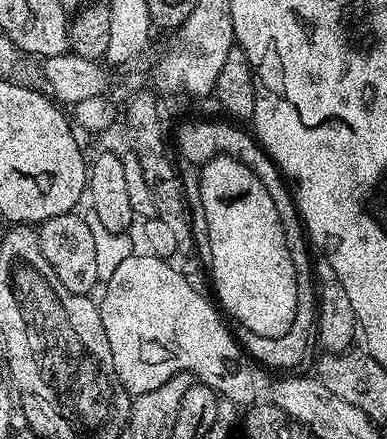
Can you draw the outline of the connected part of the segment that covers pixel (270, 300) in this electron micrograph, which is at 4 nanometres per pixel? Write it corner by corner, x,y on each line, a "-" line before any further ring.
222,156
205,161
198,179
204,185
204,209
208,209
208,225
212,225
212,245
206,251
212,256
210,272
219,308
233,322
244,321
256,333
284,333
292,321
296,285
292,285
292,261
284,249
276,209
272,209
268,193
260,189
262,179
246,163

